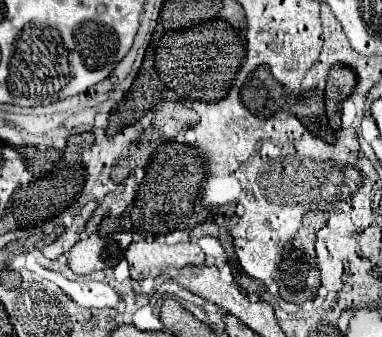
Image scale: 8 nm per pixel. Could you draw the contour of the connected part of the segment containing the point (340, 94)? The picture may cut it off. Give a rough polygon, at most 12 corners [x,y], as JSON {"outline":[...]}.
{"outline":[[333,67],[325,87],[329,125],[341,127],[341,103],[357,87],[349,67]]}

